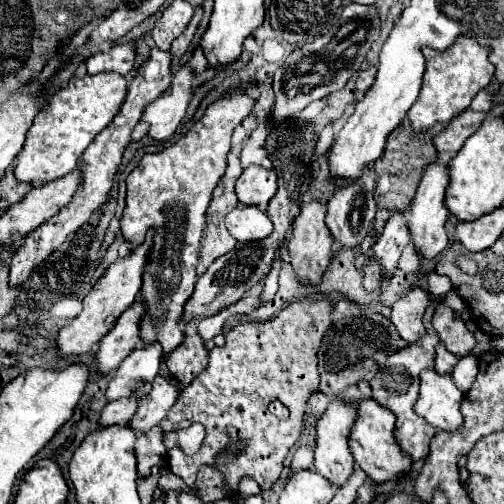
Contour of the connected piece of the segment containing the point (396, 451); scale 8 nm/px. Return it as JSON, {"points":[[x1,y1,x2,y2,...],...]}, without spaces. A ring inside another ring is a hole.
{"points":[[364,398,362,402,356,404,356,422,350,434,350,452,358,466,368,474,368,478,372,478,378,484,400,478,410,470,410,458,402,454,400,446,396,444,394,424,396,424,394,412,380,406,380,402,376,402,374,398]]}

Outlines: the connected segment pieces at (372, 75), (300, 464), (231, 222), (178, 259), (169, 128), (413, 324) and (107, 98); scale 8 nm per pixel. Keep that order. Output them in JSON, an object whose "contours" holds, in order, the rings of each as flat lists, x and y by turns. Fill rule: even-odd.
{"contours":[[[368,66,366,70,362,70,360,72,360,76,358,76,358,80,356,80,356,86,358,86,358,90,368,90,372,84,374,84,374,80,376,80,376,66]],[[300,446,292,458,292,472,296,470,304,470,310,468,310,464,314,462,314,450,310,446]],[[256,206,234,208,226,216,226,228,238,242,264,240,272,232,270,218]],[[248,80,244,84,234,84,218,102,206,108,204,116,194,122,190,132,180,138,180,142,168,146,162,152,156,154,144,154,140,164,130,172,126,178,126,208,122,216,122,234,126,240,132,242,132,246,142,244,142,238,148,228,154,228,154,246,150,250,148,266,144,268,142,274,142,290,140,296,144,298,148,310,146,316,140,322,140,336,142,340,148,342,160,342,164,346,164,352,172,352,176,346,182,344,182,328,180,328,180,314,184,308,184,302,192,296,194,284,196,284,196,264,198,264,198,250,200,250,200,240,202,240,202,228,206,224,206,208,212,196,212,190,216,188,218,180,226,172,226,156,230,152,230,138,234,128,254,110,256,104,256,80]],[[184,64,174,74,170,88,152,104,148,104,148,110,144,110,142,120,148,122,150,138,164,142,170,140,170,136,176,132,192,100,194,92,192,80,194,80,194,70,190,68,190,64]],[[410,288,406,296,402,296,394,306,390,320,398,328,400,336,408,342,416,342,426,334,426,328,422,324,424,312,430,304,430,294,422,288]],[[132,42,112,46,110,52,98,52,86,60,88,74,84,78,72,78,64,88,46,98,42,110,36,114,30,130,26,132,26,142,18,154,18,166,14,168,14,174,20,182,50,182,72,172,78,166,82,152,118,112,128,86,128,80,124,78,132,74,132,58],[112,72,118,72,120,76]]]}

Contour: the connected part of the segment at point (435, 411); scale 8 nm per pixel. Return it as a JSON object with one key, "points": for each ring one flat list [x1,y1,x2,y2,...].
{"points":[[428,368,420,374,420,396,414,406,416,414,424,416,436,430,452,432,462,424,460,402,464,394,456,388,450,374,438,374,436,368]]}

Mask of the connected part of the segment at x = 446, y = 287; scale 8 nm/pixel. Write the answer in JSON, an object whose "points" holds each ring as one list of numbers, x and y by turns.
{"points":[[430,274,428,276,428,292,434,294,434,296,444,296,446,292,452,290,452,284,446,276,440,276,440,274]]}

